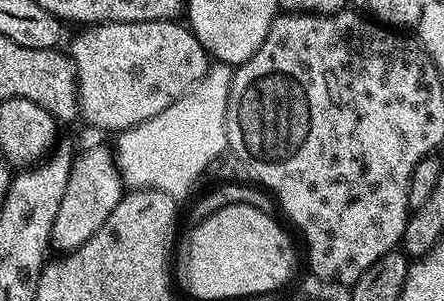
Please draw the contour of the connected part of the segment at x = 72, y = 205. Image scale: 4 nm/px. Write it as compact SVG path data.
M89 147L86 151L77 151L73 157L71 171L67 177L67 189L63 192L63 201L59 205L59 213L55 213L55 225L51 240L54 248L61 251L73 250L95 237L99 233L99 225L107 221L111 209L119 205L123 194L123 171L119 159L112 150L105 147Z

